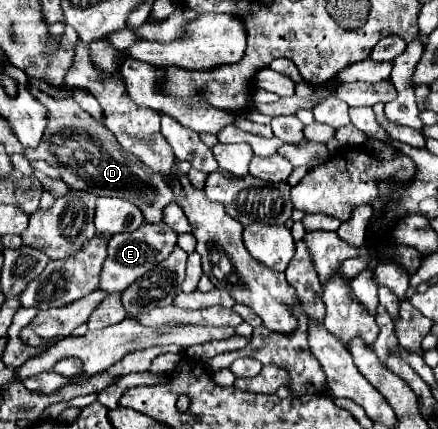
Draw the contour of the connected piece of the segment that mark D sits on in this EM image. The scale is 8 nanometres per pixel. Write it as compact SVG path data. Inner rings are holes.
M27 82L27 90L47 108L49 120L39 148L33 154L25 154L29 160L45 160L55 166L61 178L71 184L73 190L93 192L97 196L125 198L139 206L145 222L163 222L163 210L173 202L173 192L159 174L149 170L131 154L123 152L121 146L117 146L113 134L109 134L109 130L105 130L105 126L87 114L73 98L55 100L53 96L33 88L31 82Z

